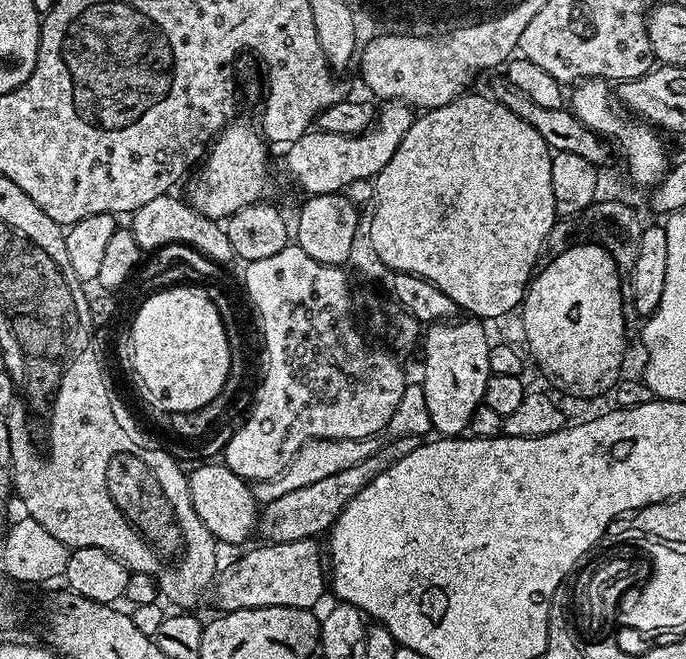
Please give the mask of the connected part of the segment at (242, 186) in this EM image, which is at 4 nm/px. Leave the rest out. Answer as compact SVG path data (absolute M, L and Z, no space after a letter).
M229 123L209 147L206 159L195 173L197 176L187 181L187 203L211 220L223 221L242 210L242 206L250 206L265 199L270 148L263 135L253 125L252 128L248 124Z

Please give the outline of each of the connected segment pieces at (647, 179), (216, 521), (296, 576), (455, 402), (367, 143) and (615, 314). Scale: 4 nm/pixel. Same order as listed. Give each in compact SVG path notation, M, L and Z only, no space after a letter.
M579 81L570 92L570 110L590 130L603 136L615 147L616 144L620 147L620 156L624 159L624 164L628 167L628 176L634 183L655 186L664 177L664 173L670 167L668 152L664 149L663 138L665 139L665 137L655 127L633 118L625 109L621 108L609 81Z
M200 464L187 473L188 497L194 502L194 514L202 518L202 526L210 530L221 545L240 544L248 535L257 531L258 502L252 496L249 481L243 480L227 464Z
M315 539L302 541L264 542L261 548L252 548L245 556L240 556L228 569L221 571L214 581L216 604L221 613L242 610L243 608L265 608L266 606L294 606L295 608L317 607L316 603L326 592L326 560L322 548Z
M453 318L447 322L427 325L422 336L422 344L424 340L424 377L422 377L422 383L426 394L426 408L430 410L430 422L433 429L444 438L459 437L468 428L468 419L474 414L477 406L484 403L486 382L490 375L490 358L488 357L490 339L488 340L483 326L480 325L483 323L476 318L460 319Z
M388 102L384 109L377 111L372 127L356 136L330 134L319 130L309 130L298 138L298 142L287 145L284 156L284 168L292 175L292 180L308 196L343 193L344 188L356 184L359 180L371 181L394 158L394 150L400 148L406 130L414 123L413 109L399 102Z
M599 242L592 244L576 244L573 248L568 248L565 252L560 252L556 257L549 259L531 277L527 292L522 296L522 313L524 312L524 336L528 339L528 348L532 351L532 356L536 359L536 364L548 376L553 376L552 384L560 392L565 392L568 396L581 396L588 400L591 396L600 396L603 392L611 393L617 381L621 379L620 367L624 364L624 319L622 318L622 290L620 289L620 279L618 270L614 266L614 258L608 253Z

